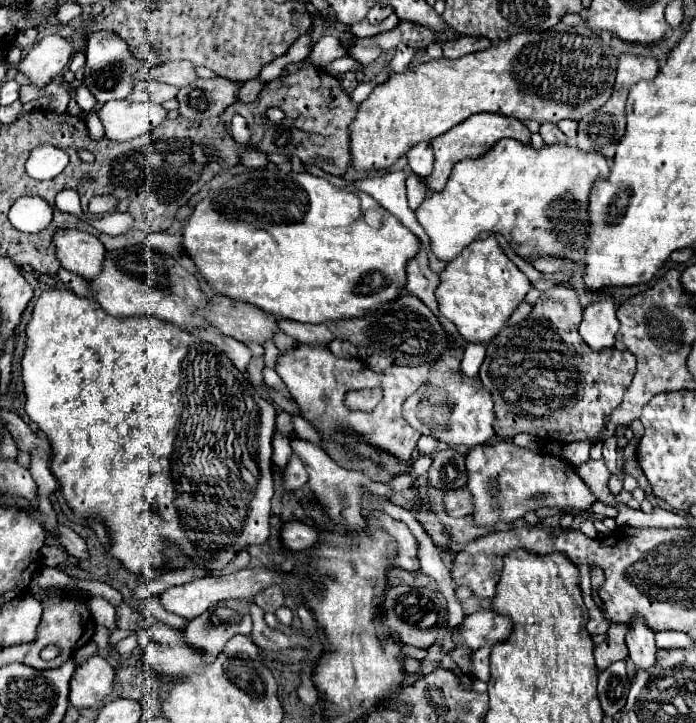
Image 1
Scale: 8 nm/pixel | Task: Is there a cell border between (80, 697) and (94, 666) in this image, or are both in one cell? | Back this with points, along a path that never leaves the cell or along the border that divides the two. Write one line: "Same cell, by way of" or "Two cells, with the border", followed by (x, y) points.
Same cell, by way of (89, 682)

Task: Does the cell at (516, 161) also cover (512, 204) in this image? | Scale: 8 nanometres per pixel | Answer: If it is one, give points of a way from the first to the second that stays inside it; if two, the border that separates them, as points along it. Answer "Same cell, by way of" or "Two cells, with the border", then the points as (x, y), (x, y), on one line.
Same cell, by way of (514, 184)

